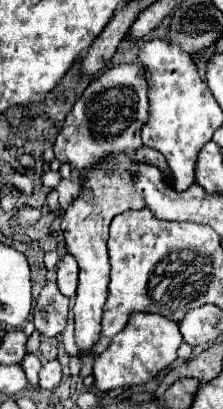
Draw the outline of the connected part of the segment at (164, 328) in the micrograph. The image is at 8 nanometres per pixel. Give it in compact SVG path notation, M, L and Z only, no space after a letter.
M134 312L128 318L128 326L120 330L110 346L94 358L94 386L100 392L108 392L118 386L140 386L150 382L158 376L166 366L170 366L178 356L176 350L182 344L182 334L178 330L178 324L162 318L158 314L146 314L146 312Z

